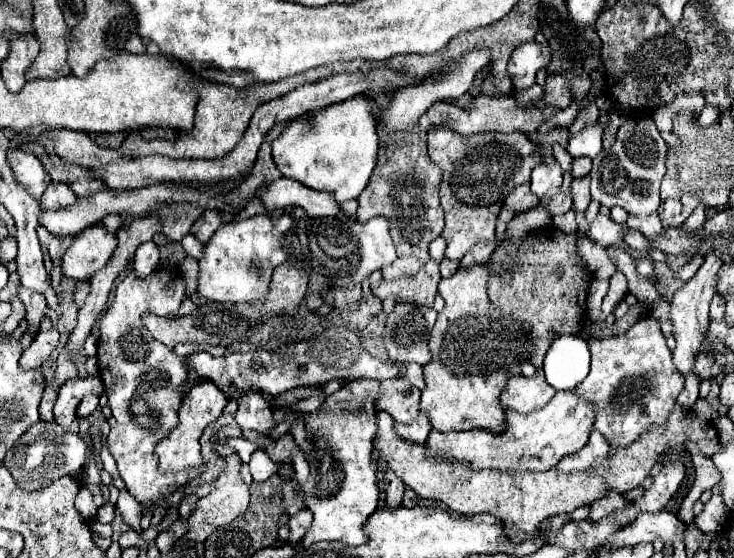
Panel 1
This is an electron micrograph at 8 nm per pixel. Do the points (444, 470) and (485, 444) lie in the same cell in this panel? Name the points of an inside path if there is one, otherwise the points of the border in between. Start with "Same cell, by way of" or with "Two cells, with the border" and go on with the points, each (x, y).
Two cells, with the border (425, 444), (428, 449), (428, 456), (443, 456), (452, 462), (471, 465), (476, 470), (489, 468), (510, 472), (528, 470), (545, 472), (556, 467)

